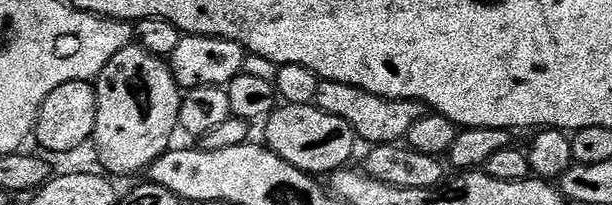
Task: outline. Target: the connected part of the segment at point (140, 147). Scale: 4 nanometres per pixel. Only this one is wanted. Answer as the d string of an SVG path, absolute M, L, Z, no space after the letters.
M133 43L118 51L118 55L114 55L114 59L110 59L106 67L102 67L94 84L98 115L92 132L92 141L94 146L96 145L96 157L100 160L99 168L113 178L128 177L131 173L142 172L143 169L145 172L163 153L173 148L172 136L178 133L182 90L174 79L171 64L163 57L155 57L140 44Z

